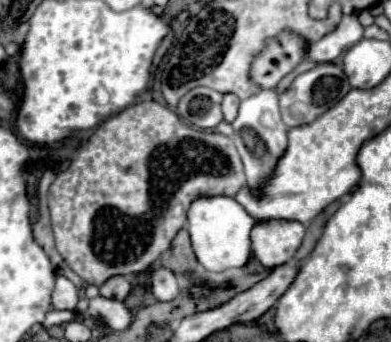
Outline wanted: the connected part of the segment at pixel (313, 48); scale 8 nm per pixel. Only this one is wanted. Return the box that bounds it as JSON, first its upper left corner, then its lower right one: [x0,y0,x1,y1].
[305,21,363,63]

